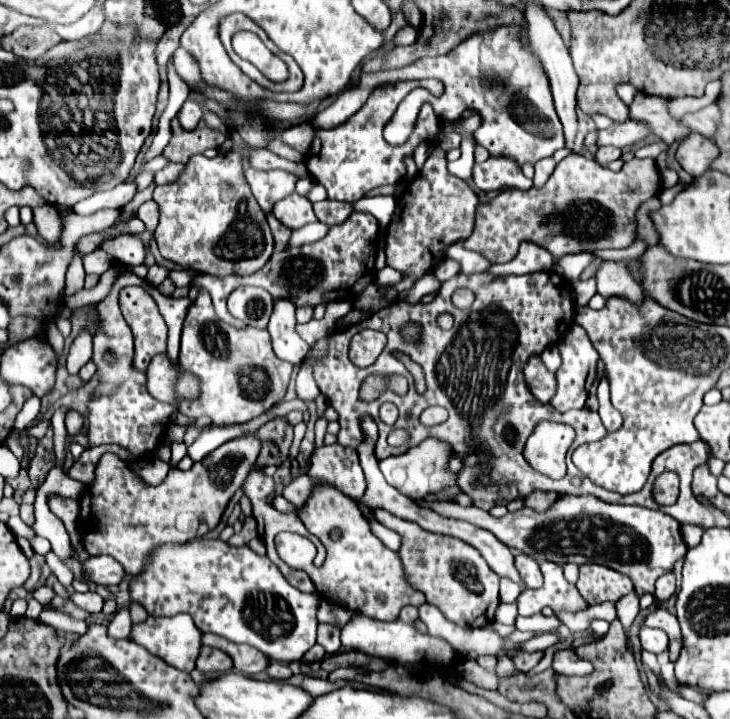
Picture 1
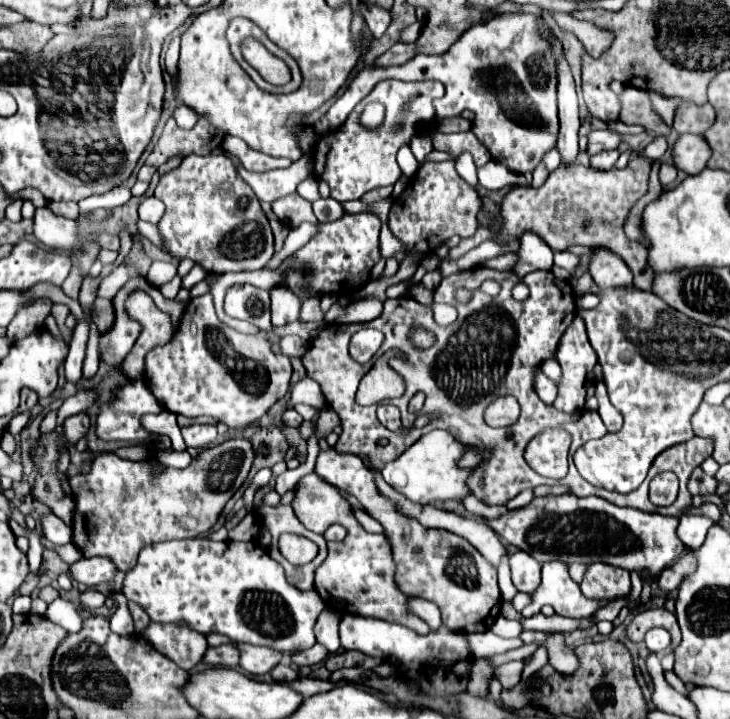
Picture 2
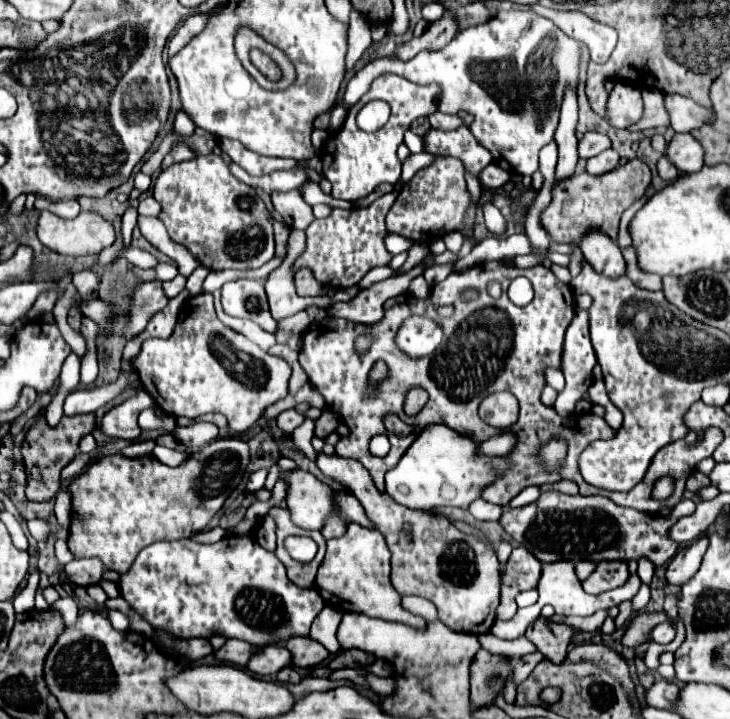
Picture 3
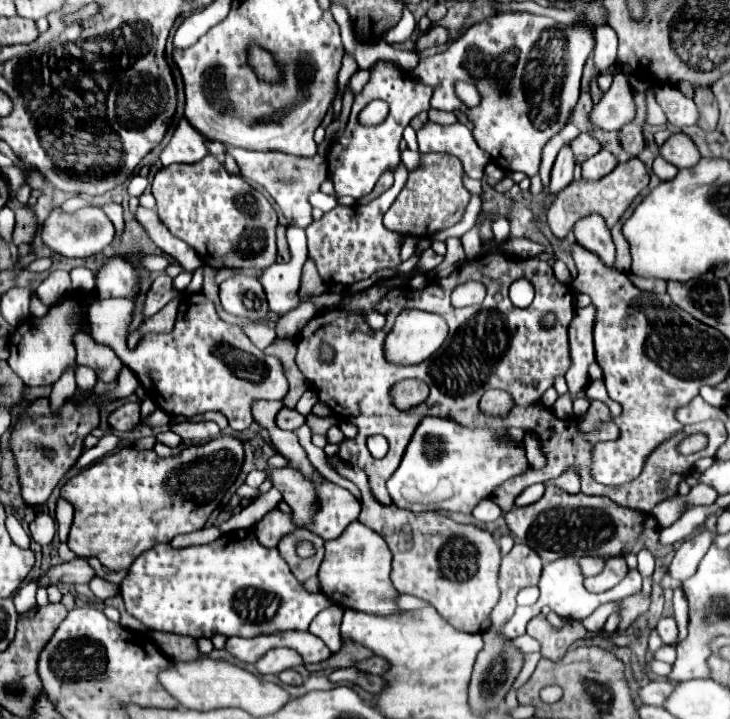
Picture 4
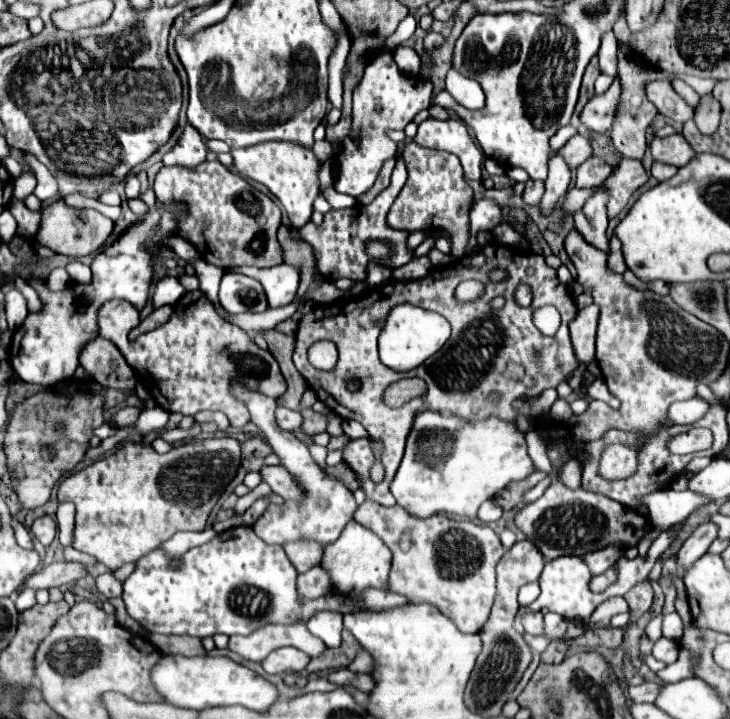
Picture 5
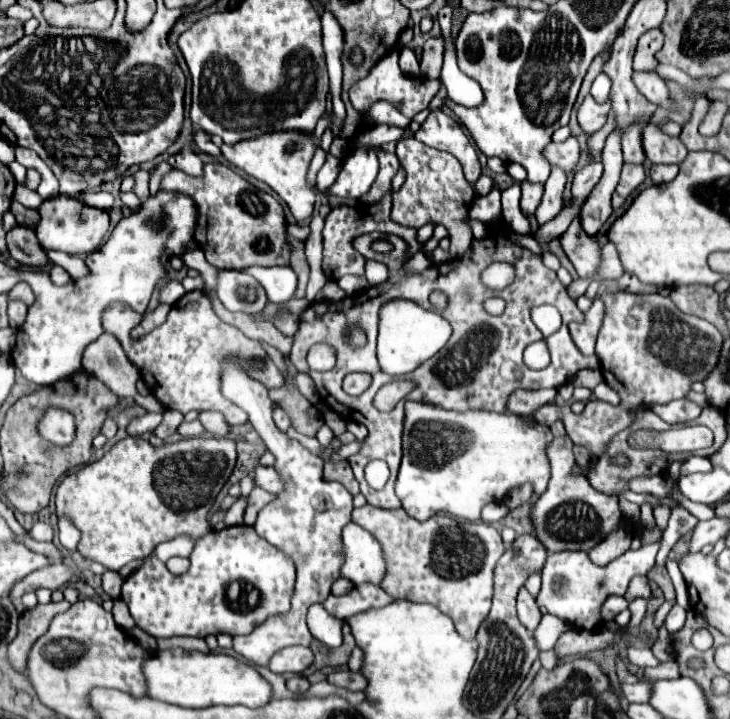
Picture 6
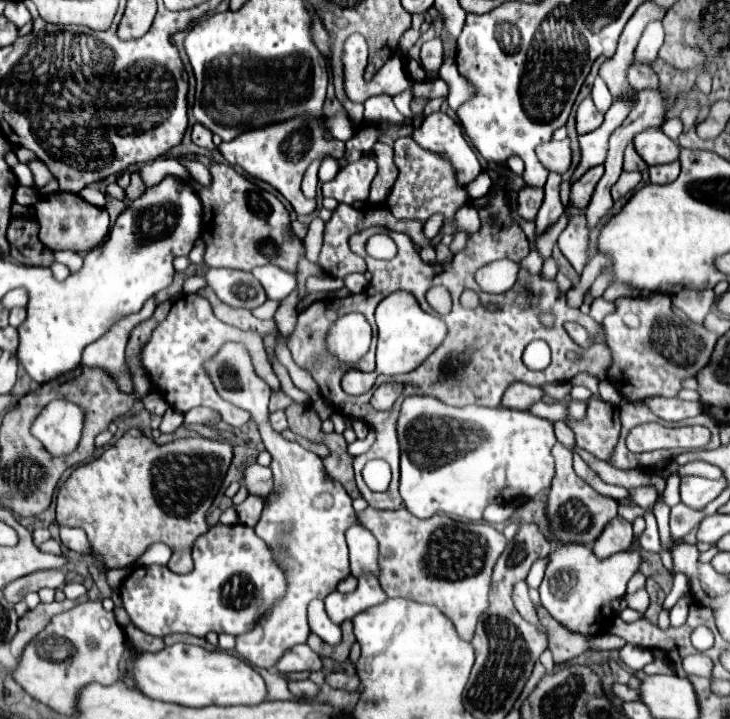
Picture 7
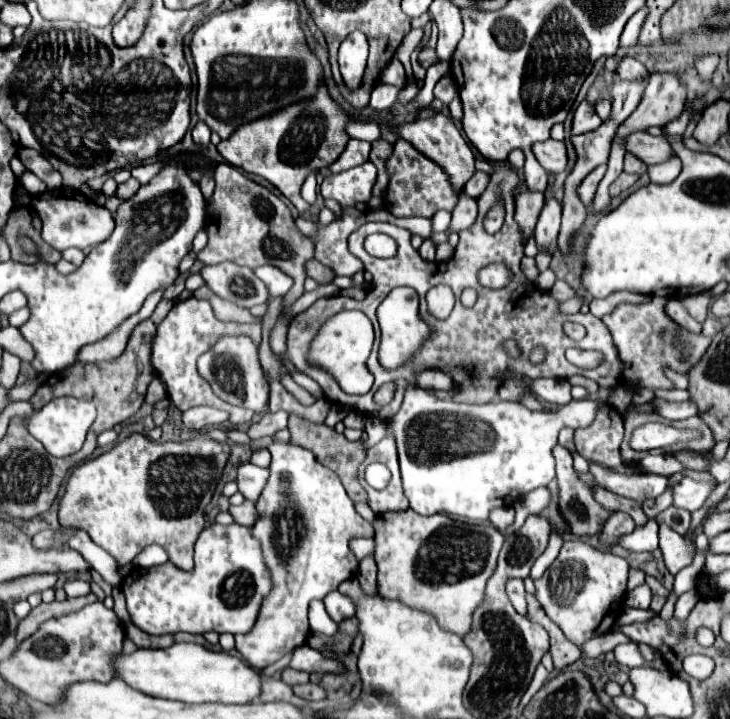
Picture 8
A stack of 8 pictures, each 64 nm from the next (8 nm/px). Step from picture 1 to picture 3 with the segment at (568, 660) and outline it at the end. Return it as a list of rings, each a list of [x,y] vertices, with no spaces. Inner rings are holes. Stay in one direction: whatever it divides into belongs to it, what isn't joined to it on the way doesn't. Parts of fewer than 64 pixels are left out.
[[[544,616],[536,618],[528,630],[526,636],[538,646],[538,650],[554,664],[564,662],[568,654],[568,642],[578,634],[580,630],[568,624],[554,624],[548,622]]]

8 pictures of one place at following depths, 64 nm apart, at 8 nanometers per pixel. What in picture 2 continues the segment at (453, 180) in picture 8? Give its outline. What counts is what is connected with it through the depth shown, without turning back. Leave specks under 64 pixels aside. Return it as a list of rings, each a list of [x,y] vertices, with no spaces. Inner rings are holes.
[[[432,132],[432,144],[434,150],[442,150],[458,158],[462,152],[470,152],[474,158],[476,168],[484,166],[488,160],[492,160],[490,152],[476,140],[476,136],[468,132],[454,132],[454,134],[442,134],[442,132]]]

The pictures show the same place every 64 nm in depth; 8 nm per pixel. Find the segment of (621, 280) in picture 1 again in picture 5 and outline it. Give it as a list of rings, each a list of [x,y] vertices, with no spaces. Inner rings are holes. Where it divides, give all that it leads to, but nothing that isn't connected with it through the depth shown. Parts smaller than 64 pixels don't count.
[[[600,184],[594,188],[594,194],[588,198],[584,208],[576,212],[574,216],[574,226],[576,230],[590,242],[592,246],[608,252],[608,238],[606,238],[606,228],[608,228],[608,188],[606,184]]]

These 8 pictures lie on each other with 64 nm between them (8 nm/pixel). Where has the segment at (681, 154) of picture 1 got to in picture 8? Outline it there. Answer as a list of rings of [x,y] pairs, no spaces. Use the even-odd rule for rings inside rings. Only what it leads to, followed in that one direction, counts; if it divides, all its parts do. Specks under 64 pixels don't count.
[[[634,132],[632,136],[626,136],[624,146],[628,154],[636,156],[644,164],[664,162],[672,154],[672,148],[666,136],[650,136],[646,132]]]

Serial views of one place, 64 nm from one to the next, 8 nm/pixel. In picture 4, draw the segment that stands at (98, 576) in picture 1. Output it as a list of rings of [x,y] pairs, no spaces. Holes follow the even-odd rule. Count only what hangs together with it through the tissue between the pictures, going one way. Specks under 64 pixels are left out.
[[[76,558],[72,562],[64,562],[58,566],[52,566],[42,578],[40,582],[44,586],[48,584],[88,584],[92,578],[96,576],[94,568],[88,564],[86,558]]]

